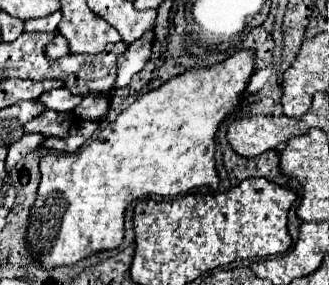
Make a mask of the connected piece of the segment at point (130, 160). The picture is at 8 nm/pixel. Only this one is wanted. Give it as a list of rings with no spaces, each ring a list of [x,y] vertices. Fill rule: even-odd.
[[[255,49],[237,51],[229,59],[209,67],[193,67],[165,81],[155,91],[141,95],[83,149],[63,155],[45,155],[41,159],[39,195],[27,229],[31,253],[37,261],[51,269],[73,265],[103,249],[119,247],[125,235],[125,211],[135,199],[145,195],[181,195],[199,187],[215,189],[219,185],[219,173],[215,169],[215,133],[229,113],[239,109],[243,101],[249,101],[245,89],[253,71]]]

